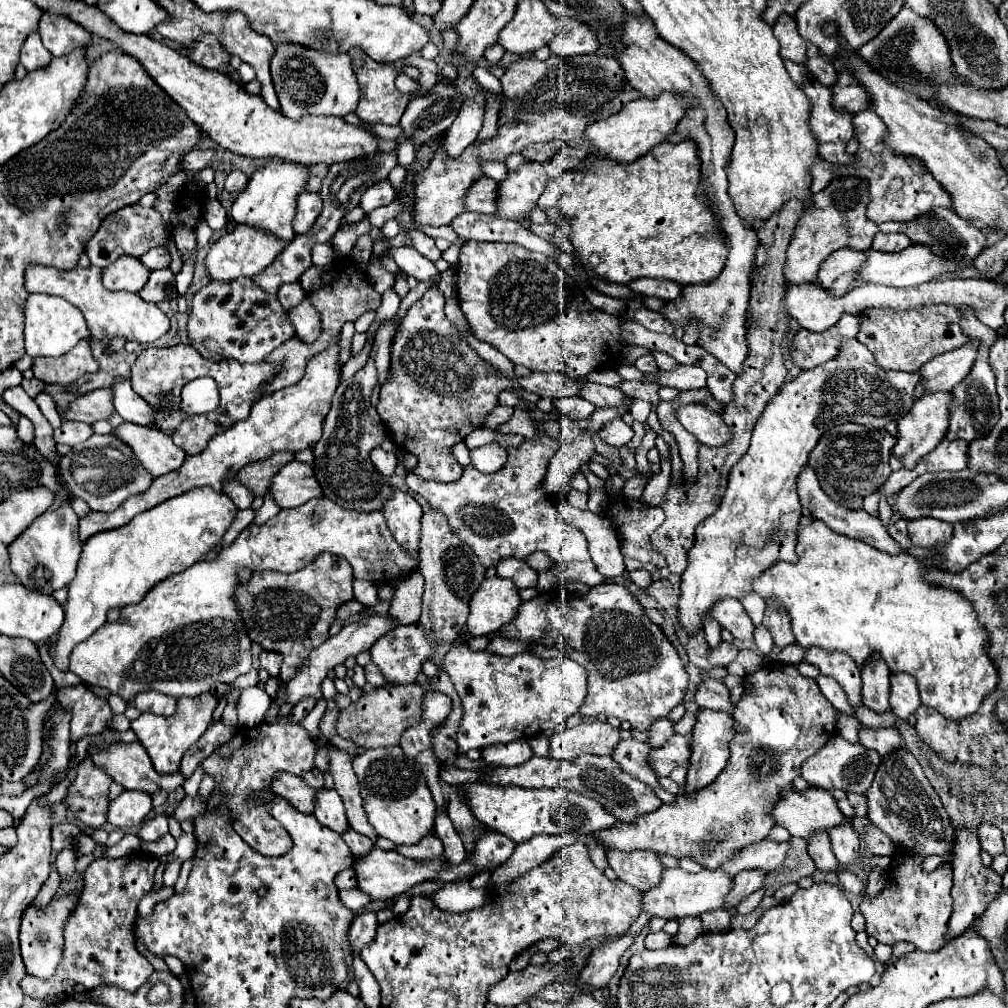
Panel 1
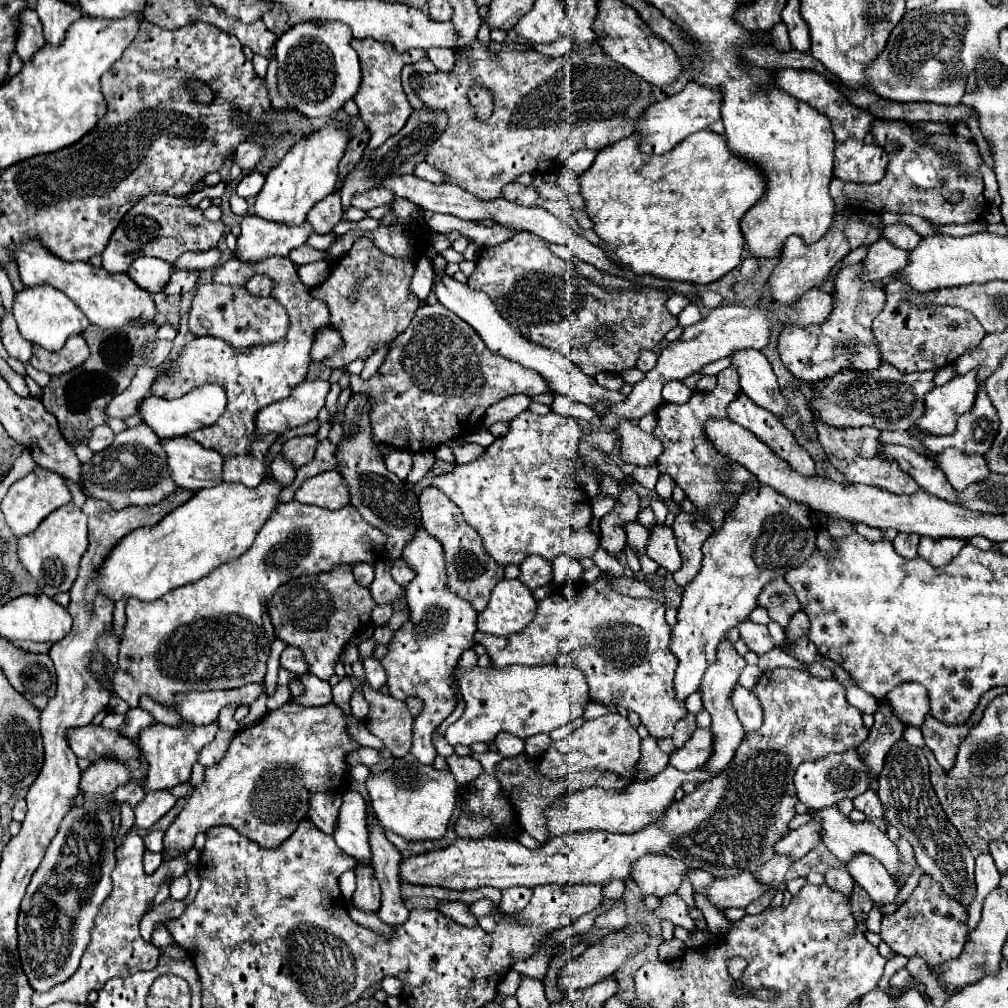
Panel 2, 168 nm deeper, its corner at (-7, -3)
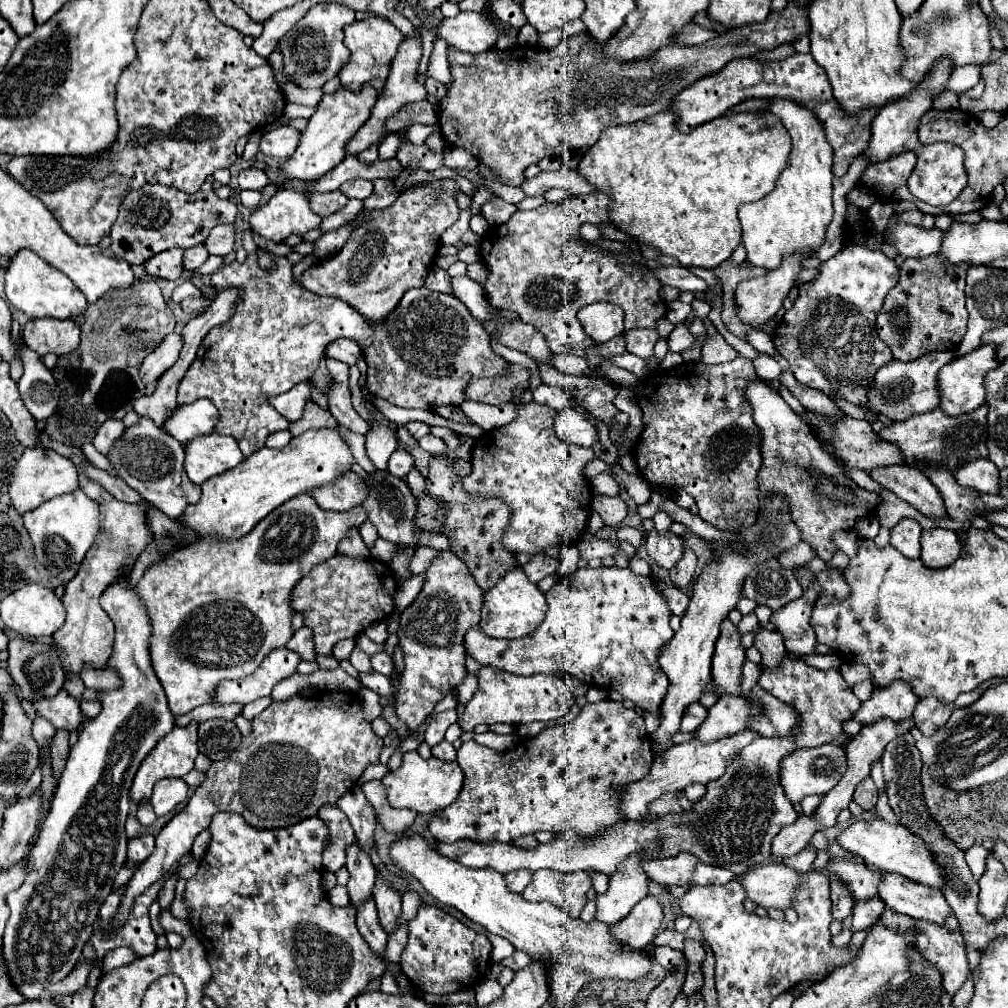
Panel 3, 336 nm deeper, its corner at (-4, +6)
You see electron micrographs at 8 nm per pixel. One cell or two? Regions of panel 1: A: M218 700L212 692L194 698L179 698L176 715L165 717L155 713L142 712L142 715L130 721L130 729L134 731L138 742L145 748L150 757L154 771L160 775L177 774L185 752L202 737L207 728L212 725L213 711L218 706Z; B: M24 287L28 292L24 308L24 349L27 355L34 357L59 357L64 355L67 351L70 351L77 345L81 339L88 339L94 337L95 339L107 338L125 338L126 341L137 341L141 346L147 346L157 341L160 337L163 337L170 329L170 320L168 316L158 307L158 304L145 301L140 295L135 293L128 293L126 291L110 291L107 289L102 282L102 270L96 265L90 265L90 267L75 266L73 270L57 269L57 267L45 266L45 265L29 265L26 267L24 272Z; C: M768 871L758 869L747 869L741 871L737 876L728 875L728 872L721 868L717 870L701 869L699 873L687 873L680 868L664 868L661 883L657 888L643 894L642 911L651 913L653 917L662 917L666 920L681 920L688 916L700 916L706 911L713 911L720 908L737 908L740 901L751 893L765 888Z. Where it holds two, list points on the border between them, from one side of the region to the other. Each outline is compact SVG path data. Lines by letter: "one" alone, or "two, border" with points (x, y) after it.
A: one
B: two, border (28, 294), (43, 292), (68, 300), (82, 314), (90, 336)
C: two, border (734, 876), (732, 888), (723, 900), (724, 907)

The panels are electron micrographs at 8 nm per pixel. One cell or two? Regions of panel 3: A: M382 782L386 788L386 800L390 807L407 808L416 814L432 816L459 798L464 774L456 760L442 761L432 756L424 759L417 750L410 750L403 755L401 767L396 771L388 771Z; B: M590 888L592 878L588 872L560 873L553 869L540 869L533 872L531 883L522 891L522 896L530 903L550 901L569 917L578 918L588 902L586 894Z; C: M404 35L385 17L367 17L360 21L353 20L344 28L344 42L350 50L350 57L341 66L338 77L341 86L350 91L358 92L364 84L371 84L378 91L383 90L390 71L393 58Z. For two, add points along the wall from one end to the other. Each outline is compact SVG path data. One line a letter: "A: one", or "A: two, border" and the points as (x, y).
A: one
B: one
C: one

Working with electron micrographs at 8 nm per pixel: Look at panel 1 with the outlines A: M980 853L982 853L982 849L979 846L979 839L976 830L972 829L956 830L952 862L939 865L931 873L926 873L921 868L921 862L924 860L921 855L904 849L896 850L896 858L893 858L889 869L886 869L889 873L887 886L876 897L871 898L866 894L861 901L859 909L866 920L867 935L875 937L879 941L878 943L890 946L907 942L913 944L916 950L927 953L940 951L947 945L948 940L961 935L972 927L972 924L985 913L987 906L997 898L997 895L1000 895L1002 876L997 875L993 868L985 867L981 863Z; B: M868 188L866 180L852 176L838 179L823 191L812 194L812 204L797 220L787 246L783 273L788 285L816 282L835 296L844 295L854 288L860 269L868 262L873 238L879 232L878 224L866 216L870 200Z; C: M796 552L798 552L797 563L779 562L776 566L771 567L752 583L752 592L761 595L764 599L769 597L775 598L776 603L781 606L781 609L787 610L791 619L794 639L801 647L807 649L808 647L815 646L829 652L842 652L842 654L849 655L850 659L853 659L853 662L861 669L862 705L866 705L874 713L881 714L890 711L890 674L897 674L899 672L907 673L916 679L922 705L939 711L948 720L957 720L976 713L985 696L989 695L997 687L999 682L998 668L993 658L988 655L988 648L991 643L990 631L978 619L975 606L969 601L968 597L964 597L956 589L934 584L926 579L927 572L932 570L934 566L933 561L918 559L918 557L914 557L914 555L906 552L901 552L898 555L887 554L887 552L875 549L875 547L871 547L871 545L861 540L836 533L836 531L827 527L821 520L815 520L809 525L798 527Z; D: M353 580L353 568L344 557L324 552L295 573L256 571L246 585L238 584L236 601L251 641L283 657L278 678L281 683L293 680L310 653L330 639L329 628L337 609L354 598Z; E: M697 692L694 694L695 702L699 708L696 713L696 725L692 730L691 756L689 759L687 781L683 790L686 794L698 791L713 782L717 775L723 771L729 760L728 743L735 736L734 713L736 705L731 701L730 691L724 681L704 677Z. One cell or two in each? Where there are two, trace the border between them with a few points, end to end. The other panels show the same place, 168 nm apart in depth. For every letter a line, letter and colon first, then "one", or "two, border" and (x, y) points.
A: two, border (951, 863), (952, 886), (949, 894), (952, 899), (952, 912), (947, 923), (948, 939)
B: two, border (867, 250), (850, 246), (838, 248), (819, 267), (816, 281)
C: two, border (861, 669), (875, 656), (878, 656), (890, 673)
D: one
E: two, border (699, 708), (713, 708), (731, 714)

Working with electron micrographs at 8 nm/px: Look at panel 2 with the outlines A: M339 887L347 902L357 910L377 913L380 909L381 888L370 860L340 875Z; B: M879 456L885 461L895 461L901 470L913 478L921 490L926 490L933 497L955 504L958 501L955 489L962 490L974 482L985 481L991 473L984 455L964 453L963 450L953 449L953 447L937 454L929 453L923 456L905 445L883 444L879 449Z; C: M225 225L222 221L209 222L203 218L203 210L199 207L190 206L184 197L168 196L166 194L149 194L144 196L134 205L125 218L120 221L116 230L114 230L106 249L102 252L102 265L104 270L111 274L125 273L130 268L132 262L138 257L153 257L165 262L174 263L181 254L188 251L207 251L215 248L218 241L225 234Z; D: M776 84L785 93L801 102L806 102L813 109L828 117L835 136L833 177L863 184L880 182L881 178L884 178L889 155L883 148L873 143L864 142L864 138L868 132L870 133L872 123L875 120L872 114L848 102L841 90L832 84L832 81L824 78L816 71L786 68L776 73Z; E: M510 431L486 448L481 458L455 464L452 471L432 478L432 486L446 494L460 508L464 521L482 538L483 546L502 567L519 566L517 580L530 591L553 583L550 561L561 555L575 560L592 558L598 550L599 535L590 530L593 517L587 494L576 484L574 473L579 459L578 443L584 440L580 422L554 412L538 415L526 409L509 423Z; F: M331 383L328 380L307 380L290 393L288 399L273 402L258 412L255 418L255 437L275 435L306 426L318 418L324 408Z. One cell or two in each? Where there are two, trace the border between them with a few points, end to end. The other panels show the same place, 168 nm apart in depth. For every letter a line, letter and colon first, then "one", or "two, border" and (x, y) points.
A: two, border (354, 869), (356, 886), (350, 902)
B: two, border (928, 454), (947, 481), (955, 488)
C: one
D: one
E: two, border (549, 561), (540, 555), (531, 554), (519, 565)
F: one

